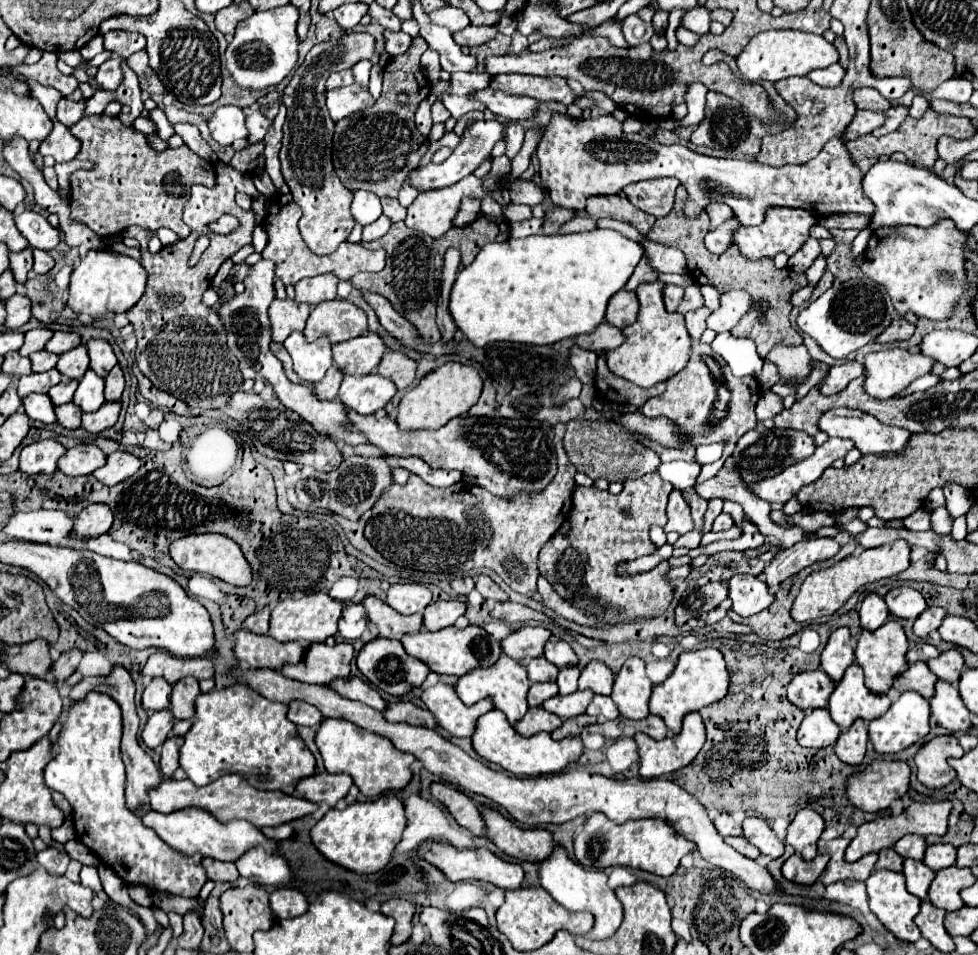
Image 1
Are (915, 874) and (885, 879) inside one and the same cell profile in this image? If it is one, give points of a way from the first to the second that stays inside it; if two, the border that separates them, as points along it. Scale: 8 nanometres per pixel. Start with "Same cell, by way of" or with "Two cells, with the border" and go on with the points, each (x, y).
Two cells, with the border (902, 872), (902, 874), (905, 876), (908, 892), (911, 892), (912, 894), (914, 894), (914, 896), (918, 896), (918, 898), (921, 898), (921, 901)

